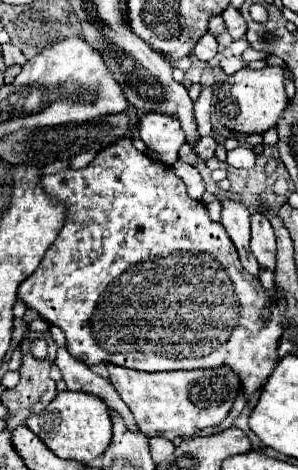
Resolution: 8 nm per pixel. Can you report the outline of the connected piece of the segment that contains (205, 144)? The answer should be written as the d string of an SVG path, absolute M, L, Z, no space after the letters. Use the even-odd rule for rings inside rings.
M205 136L205 138L201 138L201 140L193 146L193 152L195 152L201 160L209 160L209 158L215 156L215 148L217 148L215 140L213 140L211 136Z

